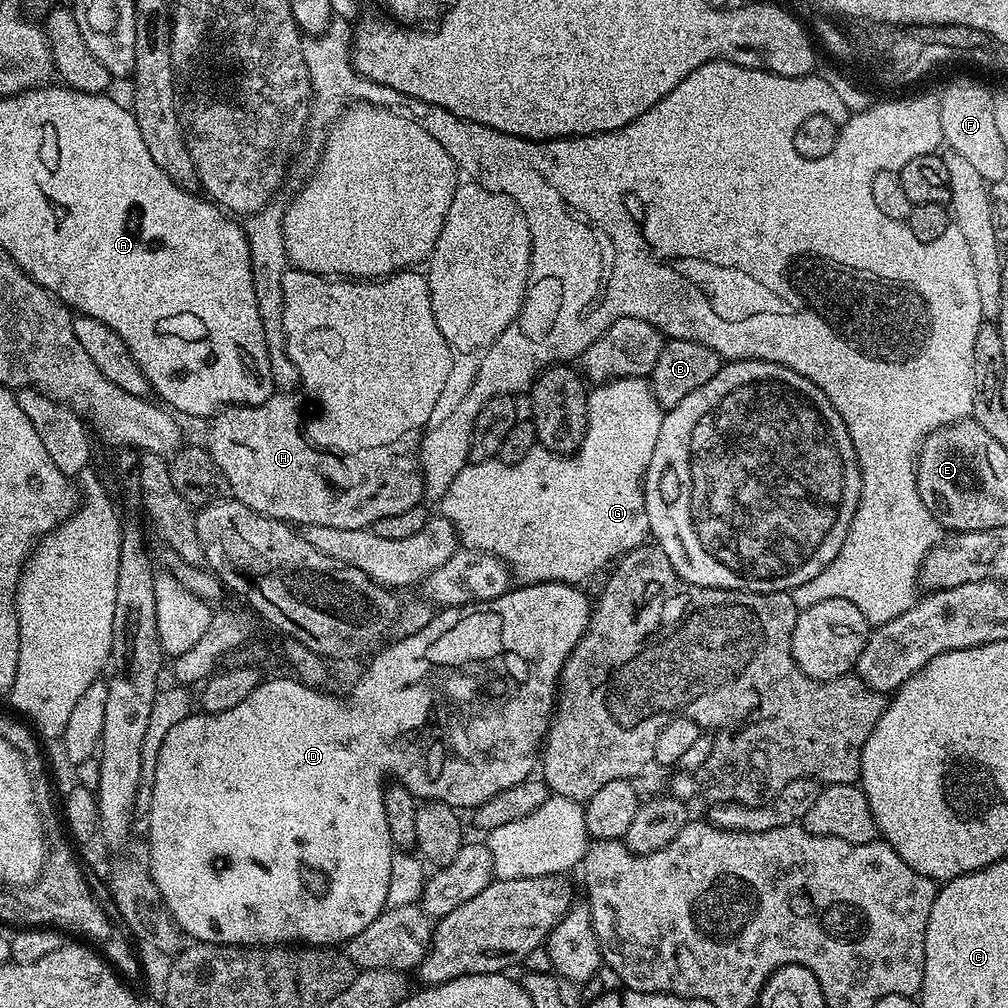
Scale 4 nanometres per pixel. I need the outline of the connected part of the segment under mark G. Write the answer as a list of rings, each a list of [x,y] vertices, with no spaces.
[[[626,378],[625,380],[609,380],[606,384],[595,385],[588,394],[588,428],[584,432],[584,440],[580,447],[571,454],[552,452],[549,448],[537,446],[522,458],[522,462],[501,467],[500,476],[493,480],[467,480],[461,478],[450,482],[450,490],[438,501],[439,515],[449,520],[454,526],[459,543],[465,548],[474,548],[481,552],[494,554],[504,561],[514,573],[521,585],[545,584],[546,582],[562,582],[563,584],[583,585],[587,576],[592,576],[602,568],[607,569],[613,562],[619,561],[626,550],[643,545],[649,539],[648,515],[644,505],[644,475],[650,466],[650,458],[654,454],[654,446],[658,442],[658,430],[662,430],[664,412],[656,395],[652,393],[649,381],[644,378]]]

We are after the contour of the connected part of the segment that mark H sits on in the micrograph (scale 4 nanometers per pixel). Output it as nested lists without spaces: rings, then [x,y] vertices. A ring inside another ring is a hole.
[[[273,393],[261,404],[229,406],[213,415],[208,428],[208,452],[218,462],[218,470],[226,474],[228,491],[250,510],[272,520],[282,520],[293,526],[334,526],[334,530],[371,529],[378,518],[402,514],[402,510],[417,507],[425,499],[424,473],[420,470],[418,445],[429,420],[413,425],[384,444],[362,448],[337,448],[321,444],[312,436],[311,423],[302,422],[302,408],[292,400],[291,393]]]

